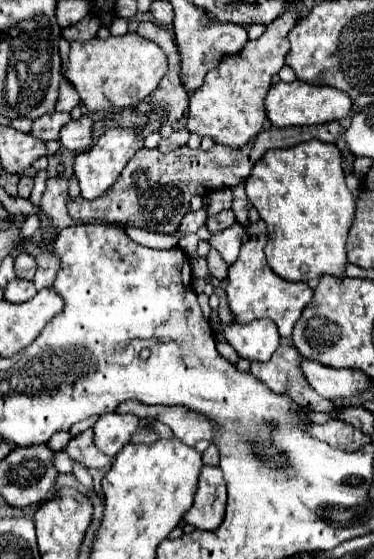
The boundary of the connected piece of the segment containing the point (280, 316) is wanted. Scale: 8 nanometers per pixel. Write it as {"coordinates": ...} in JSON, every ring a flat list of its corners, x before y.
{"coordinates":[[254,235,242,245,238,261,228,269,226,295,228,295,230,309,238,323,250,323,254,319,266,317,278,325,280,337,288,339,288,337,292,337,292,329,294,329,296,321,300,319,302,309,312,301,314,289,310,289,308,283,304,283,304,281,298,281,298,283,284,281,268,267,266,257,264,257,266,239,268,239,266,235]]}

